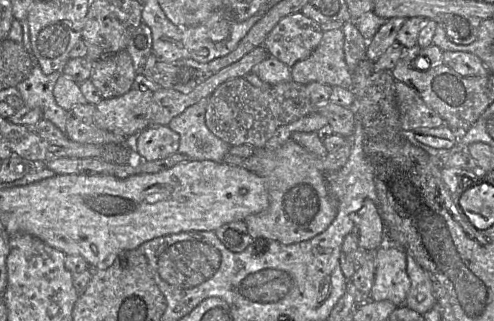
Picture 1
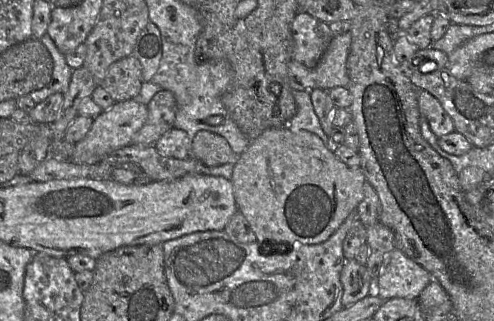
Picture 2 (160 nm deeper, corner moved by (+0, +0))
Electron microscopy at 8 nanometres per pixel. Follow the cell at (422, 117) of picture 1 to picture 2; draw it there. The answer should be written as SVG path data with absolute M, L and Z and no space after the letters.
M417 90L421 117L429 123L431 131L439 138L455 131L454 122L440 102L425 90Z

